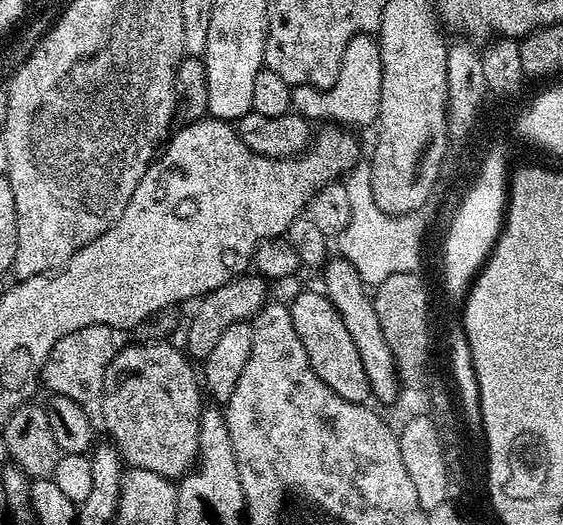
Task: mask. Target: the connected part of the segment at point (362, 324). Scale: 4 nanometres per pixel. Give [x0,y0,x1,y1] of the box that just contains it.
[321,255,400,405]

